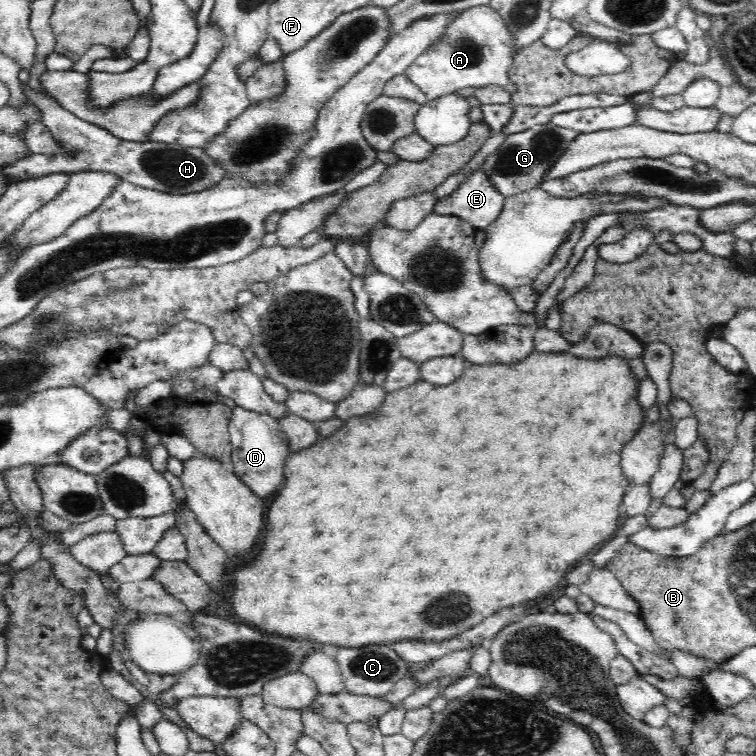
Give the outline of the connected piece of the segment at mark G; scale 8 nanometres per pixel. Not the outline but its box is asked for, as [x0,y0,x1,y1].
[482,123,579,198]

